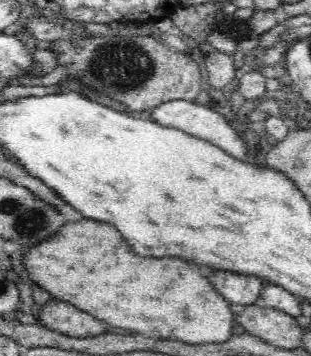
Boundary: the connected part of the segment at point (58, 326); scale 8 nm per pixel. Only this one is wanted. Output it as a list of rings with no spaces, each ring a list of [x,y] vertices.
[[[56,302],[50,304],[42,310],[42,322],[54,330],[54,332],[62,332],[66,336],[78,336],[78,338],[86,338],[86,336],[100,336],[108,332],[108,326],[96,318],[92,318],[90,314],[86,314],[84,310],[66,304],[66,302]]]

